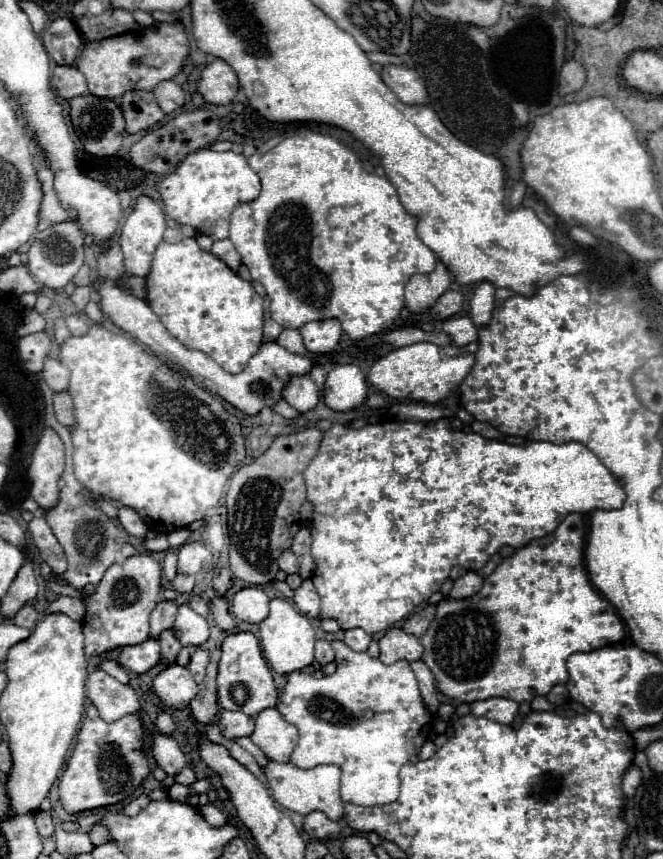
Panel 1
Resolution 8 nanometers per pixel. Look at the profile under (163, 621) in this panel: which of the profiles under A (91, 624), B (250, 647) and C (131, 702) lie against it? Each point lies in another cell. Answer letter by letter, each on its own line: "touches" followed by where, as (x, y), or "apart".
A: touches (149, 617)
B: apart
C: apart

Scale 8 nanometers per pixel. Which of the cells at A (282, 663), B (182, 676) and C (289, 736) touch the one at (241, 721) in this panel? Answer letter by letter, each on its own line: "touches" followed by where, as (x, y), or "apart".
A: apart
B: apart
C: touches (254, 727)

